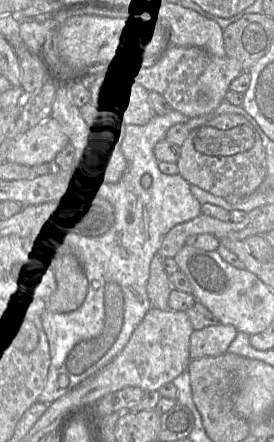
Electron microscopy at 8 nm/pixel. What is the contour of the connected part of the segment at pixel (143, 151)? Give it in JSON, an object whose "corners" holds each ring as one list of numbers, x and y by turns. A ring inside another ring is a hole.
{"corners":[[176,110,165,115,155,115,146,124,122,124,123,136,118,152,124,162,124,171,112,184,92,180,91,187,73,187,71,194,58,198,103,199,113,210,114,223,103,235,97,238,73,237,62,234,66,247,66,259,73,261,84,272,88,280,87,296,78,309,65,314,42,313,40,326,50,349,50,366,46,385,38,397,38,402,50,405,52,402,77,387,86,378,93,376,113,360,128,343,133,331,141,323,151,308,147,294,150,264,160,248,165,235,177,224,187,222,201,214,201,203,190,191,190,183,179,173,167,175,160,171,158,160,154,155,155,145,165,138,170,127,186,123,188,117],[144,174,150,175,152,183,148,188,141,185],[65,375,69,379,66,388,60,388,58,377]]}

